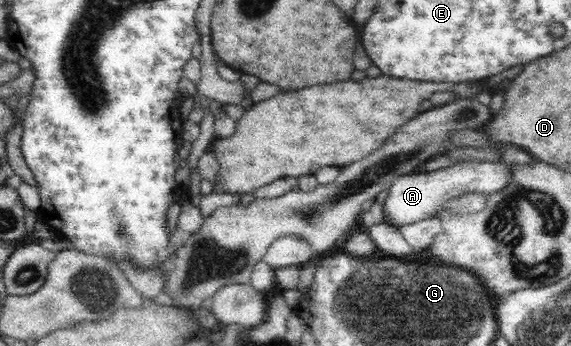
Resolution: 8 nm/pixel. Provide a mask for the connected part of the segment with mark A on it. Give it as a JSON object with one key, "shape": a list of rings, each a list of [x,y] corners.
{"shape":[[[469,162],[449,165],[434,171],[415,172],[413,175],[397,176],[388,189],[389,196],[382,205],[382,222],[400,229],[406,224],[435,217],[440,208],[449,200],[464,192],[488,193],[501,190],[509,182],[509,165],[498,162]]]}

